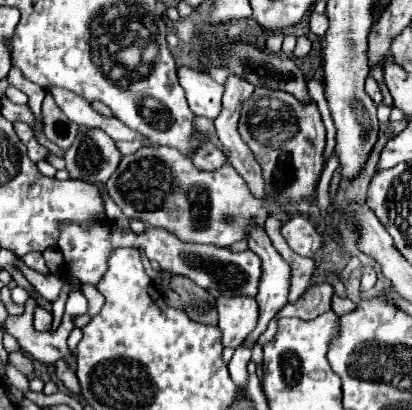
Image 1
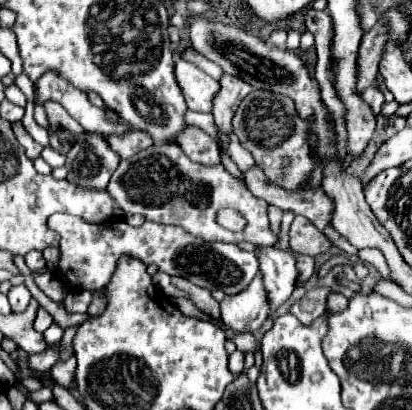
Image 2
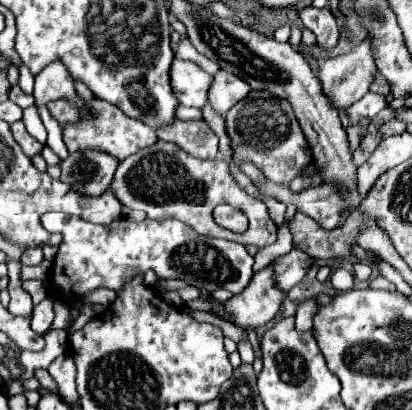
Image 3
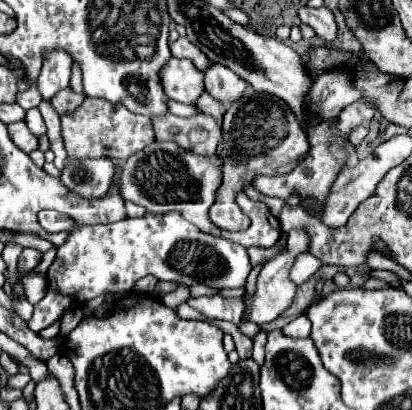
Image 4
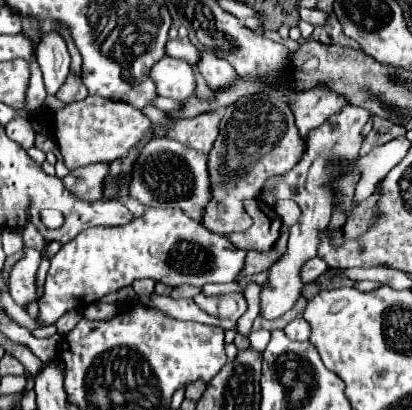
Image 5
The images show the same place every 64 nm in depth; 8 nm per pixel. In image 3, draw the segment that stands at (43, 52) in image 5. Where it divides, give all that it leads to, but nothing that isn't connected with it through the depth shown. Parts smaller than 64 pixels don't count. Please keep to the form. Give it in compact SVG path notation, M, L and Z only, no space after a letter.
M52 62L44 68L44 72L40 72L36 76L36 84L34 84L34 104L36 106L42 106L42 104L48 104L52 100L68 100L76 110L78 110L78 116L88 116L88 104L84 98L80 98L80 94L76 92L74 88L74 80L70 78L66 66L62 62Z

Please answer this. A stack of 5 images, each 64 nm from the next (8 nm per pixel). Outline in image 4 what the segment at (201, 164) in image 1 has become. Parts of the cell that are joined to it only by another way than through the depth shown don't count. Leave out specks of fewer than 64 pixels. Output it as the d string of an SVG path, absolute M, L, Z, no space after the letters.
M198 112L192 118L178 118L166 114L164 118L154 118L154 132L160 140L174 140L180 148L196 152L198 156L214 156L222 132L212 116Z

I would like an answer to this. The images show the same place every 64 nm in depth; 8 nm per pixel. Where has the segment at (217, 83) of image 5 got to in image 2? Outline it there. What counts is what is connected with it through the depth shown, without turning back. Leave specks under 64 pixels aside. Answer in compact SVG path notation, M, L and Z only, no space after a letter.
M224 74L220 78L220 92L214 98L214 118L216 118L216 126L224 136L232 136L232 112L236 112L236 108L240 106L240 102L252 92L252 86L246 84L244 80Z

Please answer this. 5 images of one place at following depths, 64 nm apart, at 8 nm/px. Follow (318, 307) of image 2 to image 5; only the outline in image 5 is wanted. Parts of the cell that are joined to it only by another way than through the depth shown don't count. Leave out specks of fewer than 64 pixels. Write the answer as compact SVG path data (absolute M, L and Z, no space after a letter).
M296 318L296 320L292 320L292 322L284 328L284 334L286 334L290 340L308 340L308 336L310 336L308 322L306 322L304 318Z

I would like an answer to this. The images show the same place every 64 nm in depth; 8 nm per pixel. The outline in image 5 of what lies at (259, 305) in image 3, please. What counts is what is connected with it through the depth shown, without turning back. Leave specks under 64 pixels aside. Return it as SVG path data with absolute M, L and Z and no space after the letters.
M344 106L336 116L330 116L320 128L314 128L308 134L308 144L302 160L286 174L282 176L272 176L264 182L262 192L272 192L277 200L292 199L298 202L302 216L300 222L290 228L290 238L288 238L288 248L286 252L268 268L268 280L262 284L260 292L260 316L266 320L274 320L282 314L286 314L302 294L304 284L300 282L300 266L316 256L318 248L318 236L320 232L328 226L330 212L332 212L332 190L330 182L336 180L344 164L352 162L358 156L362 136L360 130L362 126L370 120L370 112L360 108L360 106Z

